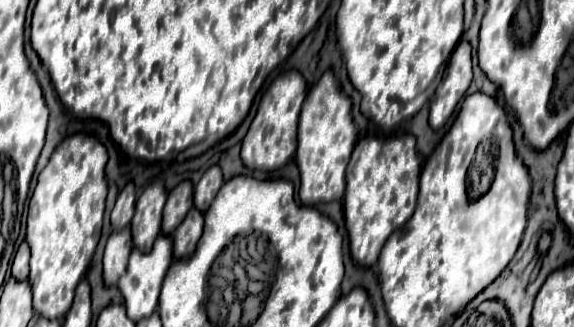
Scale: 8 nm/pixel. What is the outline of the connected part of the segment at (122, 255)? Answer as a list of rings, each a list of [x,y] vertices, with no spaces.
[[[119,230],[113,232],[107,240],[105,246],[105,256],[103,256],[103,282],[105,286],[117,286],[119,276],[123,276],[123,272],[127,272],[127,260],[129,254],[133,250],[133,242],[131,242],[131,230]]]

